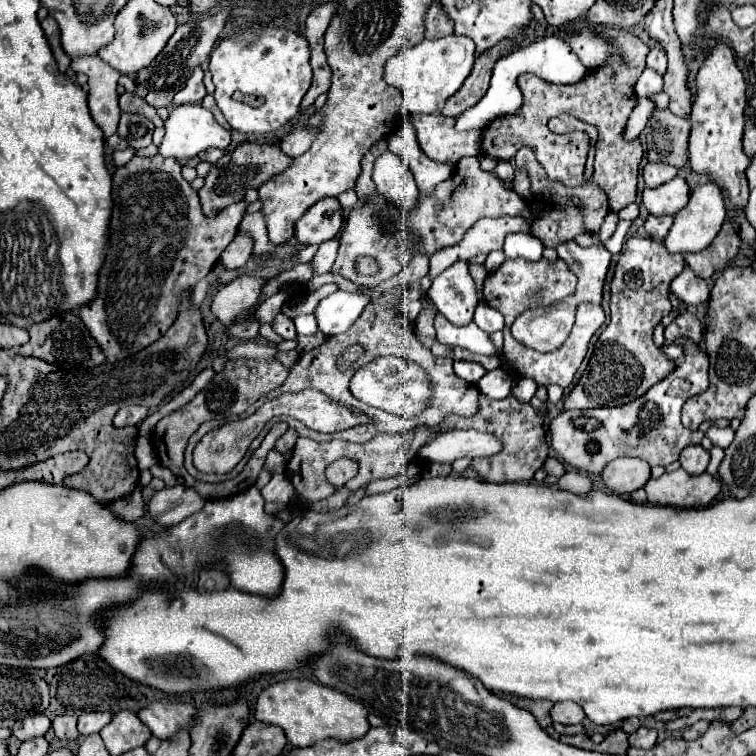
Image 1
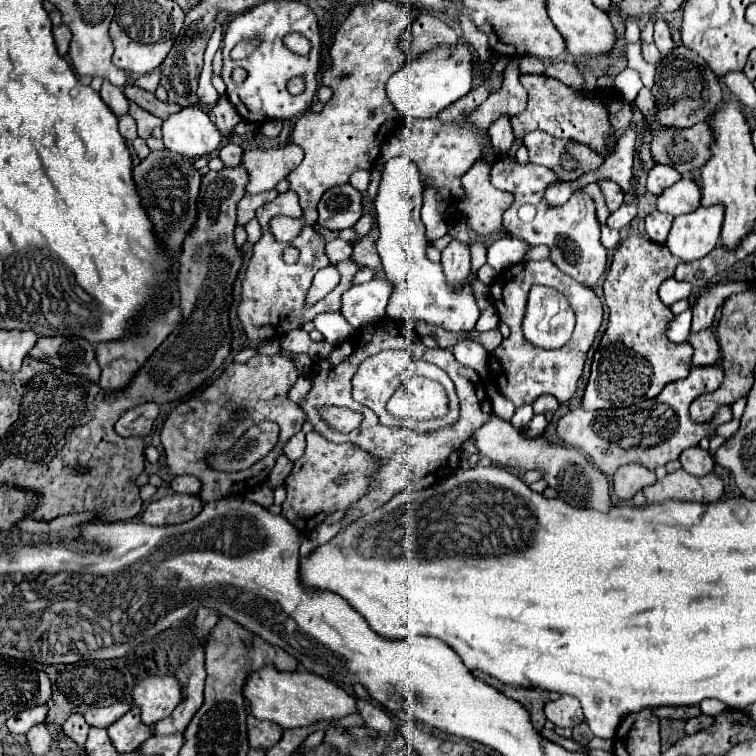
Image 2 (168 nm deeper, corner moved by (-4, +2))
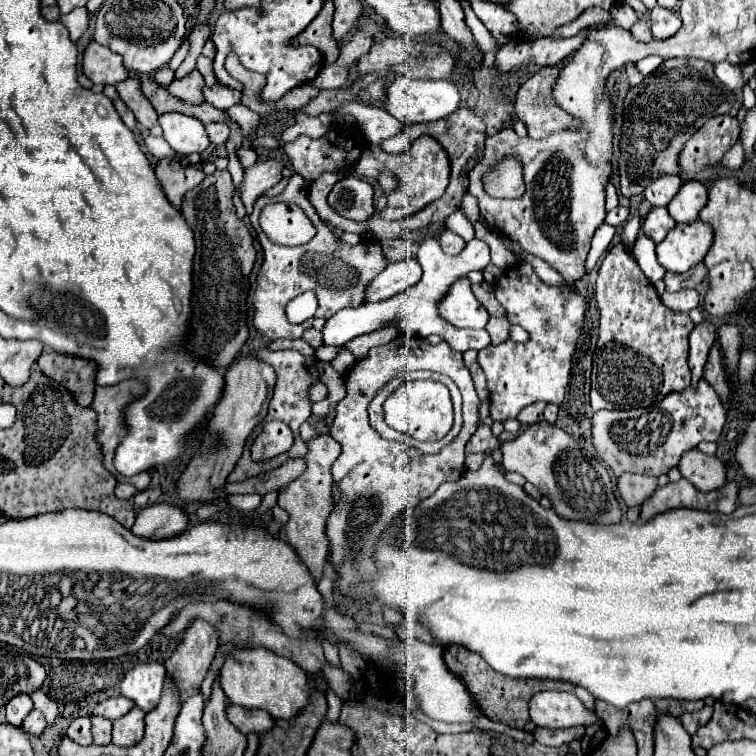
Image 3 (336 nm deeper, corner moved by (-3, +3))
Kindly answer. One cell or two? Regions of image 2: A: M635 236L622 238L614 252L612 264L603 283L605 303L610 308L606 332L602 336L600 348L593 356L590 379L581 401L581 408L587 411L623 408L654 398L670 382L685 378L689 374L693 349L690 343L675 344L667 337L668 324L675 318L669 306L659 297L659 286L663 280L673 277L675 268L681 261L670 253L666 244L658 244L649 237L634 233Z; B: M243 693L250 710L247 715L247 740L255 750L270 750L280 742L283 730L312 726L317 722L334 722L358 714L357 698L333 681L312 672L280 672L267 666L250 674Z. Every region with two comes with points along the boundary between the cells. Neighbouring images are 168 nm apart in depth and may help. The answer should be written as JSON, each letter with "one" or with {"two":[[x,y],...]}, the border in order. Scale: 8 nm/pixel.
{"A":"one","B":{"two":[[249,714],[252,714],[257,719],[273,721],[283,729]]}}

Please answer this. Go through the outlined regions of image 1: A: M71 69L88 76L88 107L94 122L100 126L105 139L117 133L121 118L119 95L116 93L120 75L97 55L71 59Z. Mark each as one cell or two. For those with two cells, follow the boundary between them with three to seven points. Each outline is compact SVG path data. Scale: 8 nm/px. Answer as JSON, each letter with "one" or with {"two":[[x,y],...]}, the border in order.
{"A":"one"}

